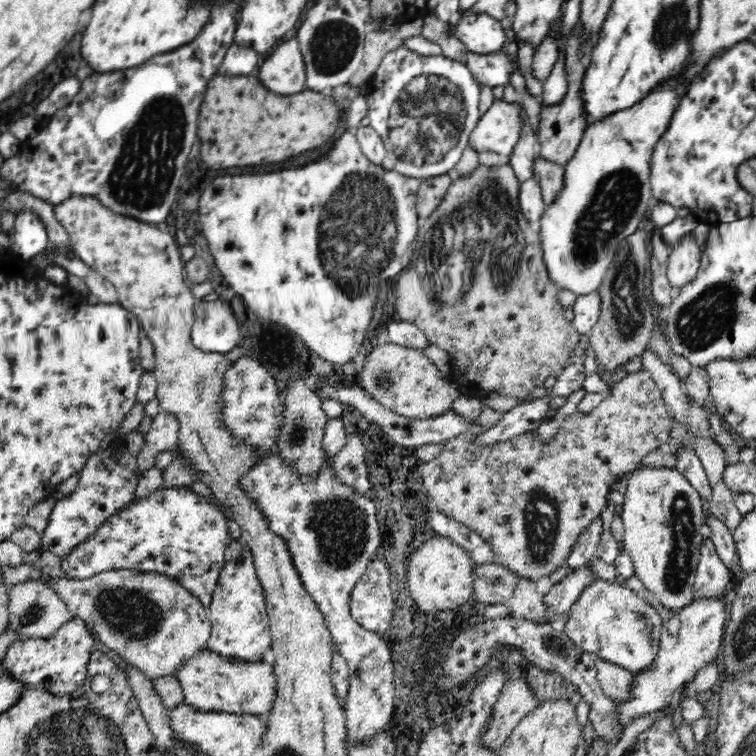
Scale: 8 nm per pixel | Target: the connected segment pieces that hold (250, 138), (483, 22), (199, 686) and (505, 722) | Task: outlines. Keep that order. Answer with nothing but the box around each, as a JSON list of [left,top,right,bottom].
[[198,76,340,168],[454,14,506,54],[174,649,276,717],[482,673,542,750]]

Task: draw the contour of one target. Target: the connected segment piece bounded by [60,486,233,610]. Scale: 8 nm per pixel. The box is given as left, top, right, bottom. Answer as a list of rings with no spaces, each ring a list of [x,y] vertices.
[[[160,486],[154,492],[143,497],[134,496],[122,505],[105,523],[91,532],[82,542],[74,546],[61,559],[60,569],[70,581],[90,579],[96,574],[107,571],[132,571],[140,573],[158,573],[186,588],[190,595],[196,597],[202,607],[208,610],[213,600],[213,591],[217,588],[222,568],[225,564],[224,554],[232,540],[228,521],[216,507],[203,495],[197,494],[192,487]]]

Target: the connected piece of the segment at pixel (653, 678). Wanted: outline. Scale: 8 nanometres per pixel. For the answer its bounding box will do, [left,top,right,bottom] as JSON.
[617,594,727,728]

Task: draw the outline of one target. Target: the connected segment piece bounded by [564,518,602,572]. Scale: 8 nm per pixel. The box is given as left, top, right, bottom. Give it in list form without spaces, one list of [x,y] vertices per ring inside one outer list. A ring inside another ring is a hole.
[[[599,518],[592,521],[592,524],[586,528],[578,537],[576,544],[572,547],[571,553],[566,557],[564,566],[568,572],[578,567],[584,567],[589,561],[597,556],[600,535],[602,532],[602,521]]]

